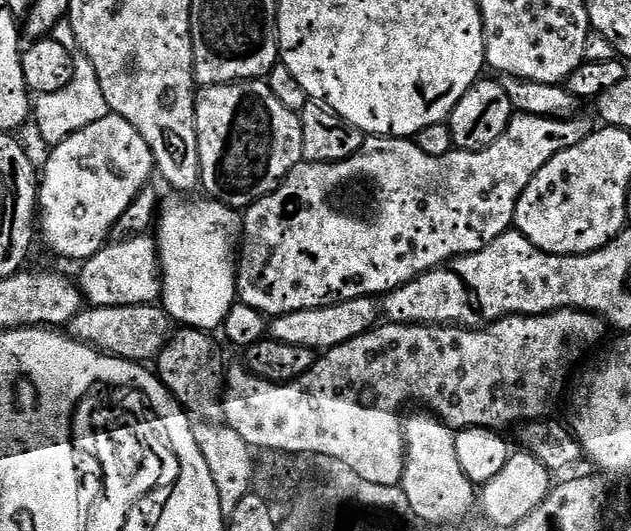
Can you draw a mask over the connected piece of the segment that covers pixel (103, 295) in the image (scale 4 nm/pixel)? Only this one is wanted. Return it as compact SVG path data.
M135 236L133 238L124 238L121 240L111 241L109 244L102 247L100 252L96 252L92 257L85 259L81 263L82 266L82 278L80 277L80 285L82 287L83 299L91 307L99 306L126 306L126 305L148 305L150 303L157 303L159 301L160 295L162 293L162 270L159 266L159 255L158 247L156 245L155 239L150 236Z

